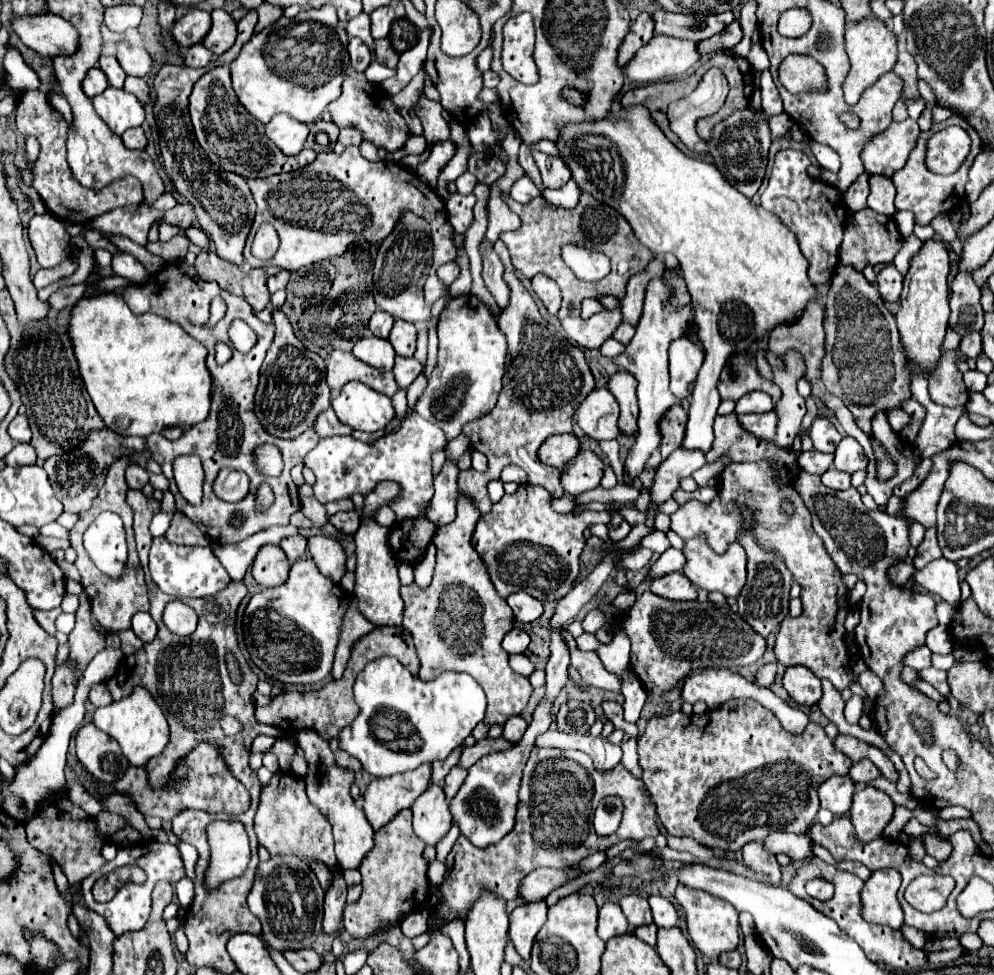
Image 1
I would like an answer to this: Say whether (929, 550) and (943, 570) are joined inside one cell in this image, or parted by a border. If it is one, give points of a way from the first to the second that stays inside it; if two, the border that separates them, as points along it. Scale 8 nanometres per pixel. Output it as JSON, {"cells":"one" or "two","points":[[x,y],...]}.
{"cells":"two","points":[[917,570],[925,569],[928,563],[931,563],[936,559],[941,559],[943,556]]}

